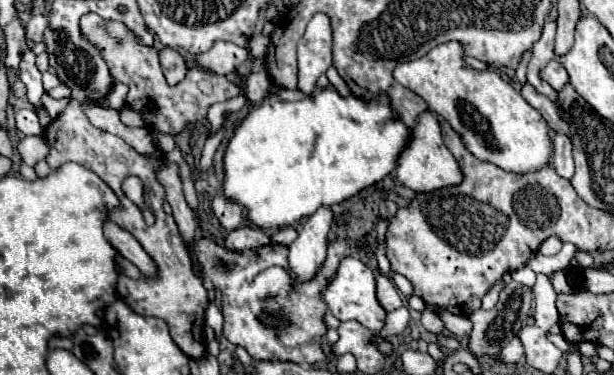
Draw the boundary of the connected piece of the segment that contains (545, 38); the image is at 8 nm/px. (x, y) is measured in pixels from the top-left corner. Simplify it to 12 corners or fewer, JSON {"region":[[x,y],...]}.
{"region":[[547,19],[531,49],[527,83],[553,101],[557,91],[539,73],[555,57],[555,21]]}

